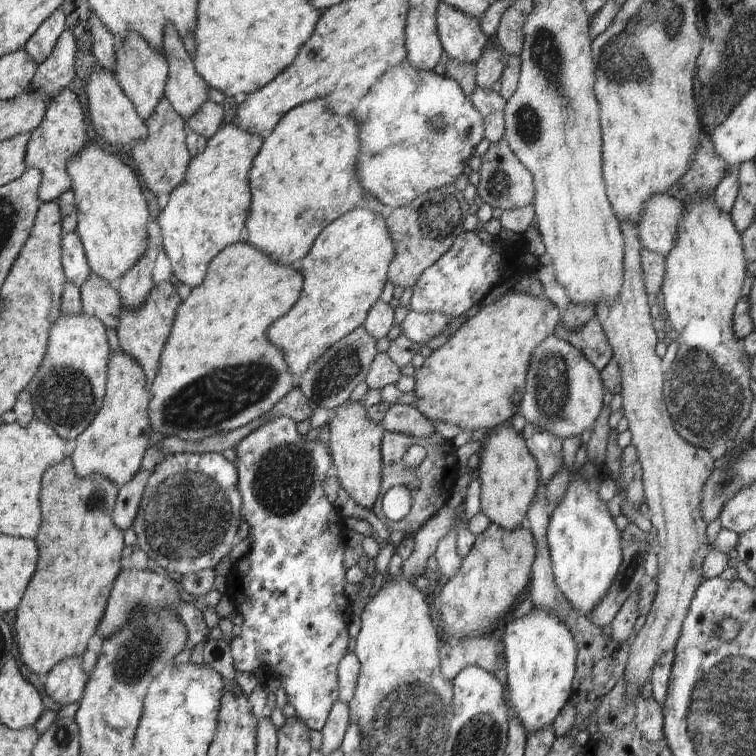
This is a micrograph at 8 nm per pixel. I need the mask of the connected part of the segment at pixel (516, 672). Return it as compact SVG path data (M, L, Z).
M534 608L524 617L507 624L501 642L507 672L507 696L529 735L530 731L552 724L571 696L577 655L575 640L554 613Z

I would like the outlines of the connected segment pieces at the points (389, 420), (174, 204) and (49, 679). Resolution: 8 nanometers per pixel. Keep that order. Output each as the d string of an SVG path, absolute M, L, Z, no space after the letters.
M390 405L381 425L388 432L411 437L424 438L436 432L433 424L414 405Z
M234 123L228 124L207 140L204 151L190 159L184 180L169 194L167 205L156 219L162 233L164 250L171 260L175 282L188 284L191 288L200 286L209 262L221 250L242 238L251 199L247 172L262 143L263 136L242 130Z
M74 655L55 664L43 679L48 696L63 707L79 702L89 676L82 669L82 656Z

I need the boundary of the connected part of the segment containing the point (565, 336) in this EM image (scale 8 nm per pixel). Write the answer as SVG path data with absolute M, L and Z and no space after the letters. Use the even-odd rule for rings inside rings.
M596 317L577 329L569 329L564 326L564 322L560 322L553 334L581 350L582 354L596 367L596 370L601 371L613 356L606 333Z

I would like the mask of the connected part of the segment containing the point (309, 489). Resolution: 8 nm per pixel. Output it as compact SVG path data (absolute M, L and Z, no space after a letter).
M279 416L266 421L262 426L247 434L235 446L237 455L234 466L237 470L237 489L241 496L241 518L249 526L249 536L251 539L250 550L246 556L234 562L228 575L228 592L226 595L234 602L236 614L244 616L239 637L232 638L230 642L233 656L233 667L242 672L254 674L254 670L262 666L266 673L266 681L280 679L281 686L287 696L287 702L294 706L296 715L312 731L321 731L326 724L330 709L339 700L339 680L337 668L339 662L348 654L348 625L352 617L350 612L351 602L344 596L343 584L346 580L346 569L343 563L343 554L347 549L348 528L343 524L344 516L328 501L322 484L329 475L328 469L333 465L328 444L318 439L310 440L306 435L301 435L296 429L296 421L291 417Z

